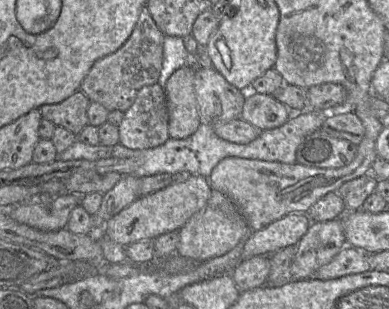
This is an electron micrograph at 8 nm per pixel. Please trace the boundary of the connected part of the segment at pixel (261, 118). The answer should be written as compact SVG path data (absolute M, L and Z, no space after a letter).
M246 91L247 96L240 118L260 131L275 129L285 124L292 111L272 95Z

